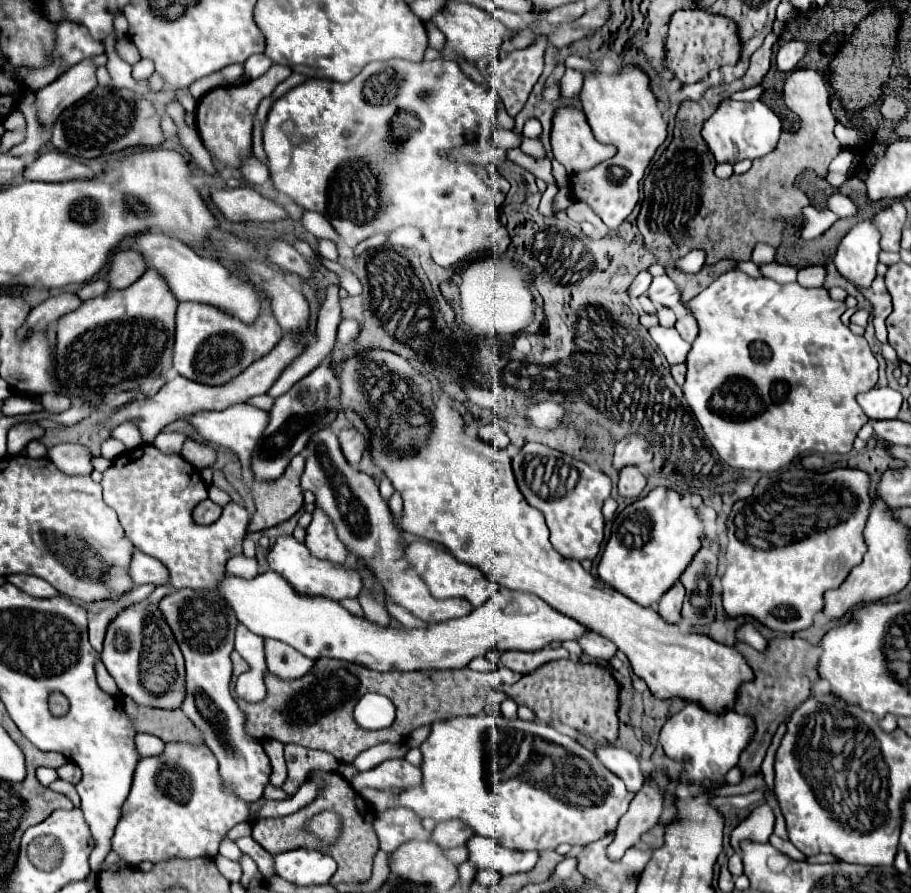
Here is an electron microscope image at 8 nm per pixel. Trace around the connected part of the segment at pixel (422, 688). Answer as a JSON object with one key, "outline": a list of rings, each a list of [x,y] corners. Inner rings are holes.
{"outline":[[[328,657],[316,659],[310,673],[296,681],[284,681],[280,677],[272,677],[272,673],[264,675],[268,695],[262,703],[246,703],[236,697],[238,707],[246,715],[246,731],[256,739],[273,739],[287,743],[296,743],[308,749],[322,749],[332,753],[342,763],[352,763],[364,749],[370,749],[378,743],[402,743],[408,735],[428,725],[428,717],[456,717],[456,715],[480,715],[486,709],[484,695],[488,691],[504,689],[504,683],[498,675],[478,673],[472,669],[426,669],[426,671],[372,671],[368,667],[360,667],[350,661],[336,661]],[[366,693],[382,693],[396,705],[396,719],[388,729],[366,731],[352,719],[354,705]],[[286,711],[294,717],[292,723],[287,719]]]}

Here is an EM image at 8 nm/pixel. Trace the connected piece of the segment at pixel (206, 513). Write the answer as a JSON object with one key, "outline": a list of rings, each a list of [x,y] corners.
{"outline":[[[204,499],[194,509],[194,521],[198,521],[200,525],[208,525],[208,523],[214,523],[220,517],[220,513],[222,513],[220,505],[216,505],[210,499]]]}

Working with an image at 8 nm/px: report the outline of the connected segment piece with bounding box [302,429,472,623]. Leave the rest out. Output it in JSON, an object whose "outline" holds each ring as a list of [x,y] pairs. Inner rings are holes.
{"outline":[[[320,429],[310,443],[306,445],[306,469],[302,475],[302,489],[310,489],[316,495],[316,505],[326,511],[326,515],[334,521],[334,527],[338,531],[340,541],[344,541],[346,549],[354,553],[356,559],[364,561],[374,575],[378,577],[384,593],[406,607],[416,617],[430,621],[430,623],[442,623],[450,619],[464,617],[472,611],[472,605],[464,599],[444,599],[438,601],[430,595],[428,587],[412,569],[408,569],[408,563],[404,563],[404,541],[400,531],[394,525],[392,513],[388,509],[388,503],[380,497],[378,485],[374,479],[356,467],[348,465],[338,437],[330,429]]]}

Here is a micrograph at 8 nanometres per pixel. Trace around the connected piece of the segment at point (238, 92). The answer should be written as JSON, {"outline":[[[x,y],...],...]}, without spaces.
{"outline":[[[272,65],[262,77],[250,79],[242,85],[226,85],[212,89],[208,95],[204,95],[196,109],[196,127],[202,137],[204,127],[204,147],[210,149],[224,165],[228,167],[240,167],[244,155],[252,151],[252,123],[258,103],[268,97],[278,83],[282,83],[286,77],[290,77],[290,69],[286,65]]]}

